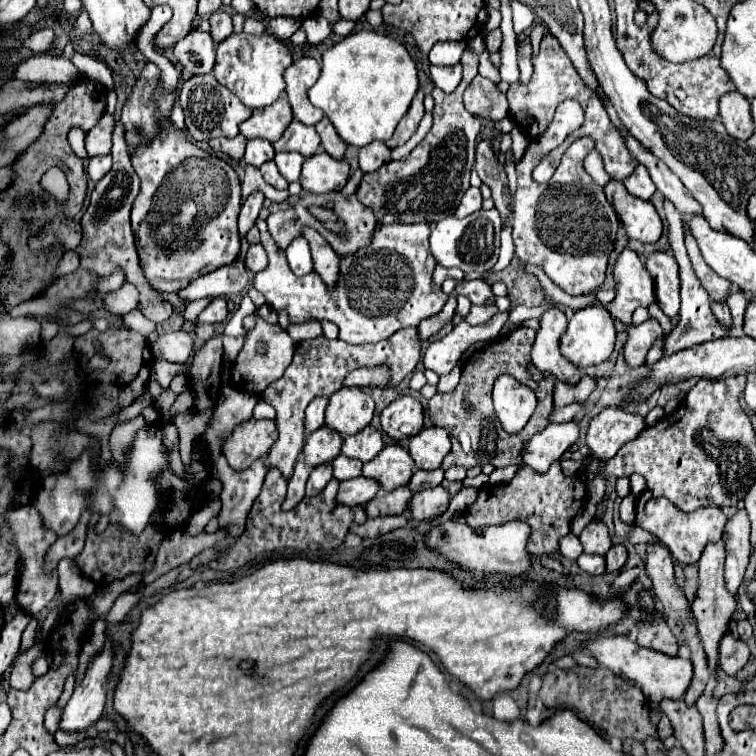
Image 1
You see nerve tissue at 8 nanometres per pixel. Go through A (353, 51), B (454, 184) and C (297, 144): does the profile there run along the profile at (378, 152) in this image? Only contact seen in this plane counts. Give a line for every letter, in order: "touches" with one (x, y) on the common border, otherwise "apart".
A: touches (372, 141)
B: touches (379, 167)
C: apart

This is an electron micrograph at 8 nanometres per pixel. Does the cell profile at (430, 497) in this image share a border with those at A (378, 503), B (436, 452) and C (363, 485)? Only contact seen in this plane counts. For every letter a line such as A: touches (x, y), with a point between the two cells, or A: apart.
A: touches (408, 503)
B: apart
C: apart

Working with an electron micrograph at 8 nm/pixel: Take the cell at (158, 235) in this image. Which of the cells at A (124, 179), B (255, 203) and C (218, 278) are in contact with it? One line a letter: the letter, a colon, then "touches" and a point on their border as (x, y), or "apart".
A: touches (133, 232)
B: touches (237, 226)
C: touches (189, 284)

